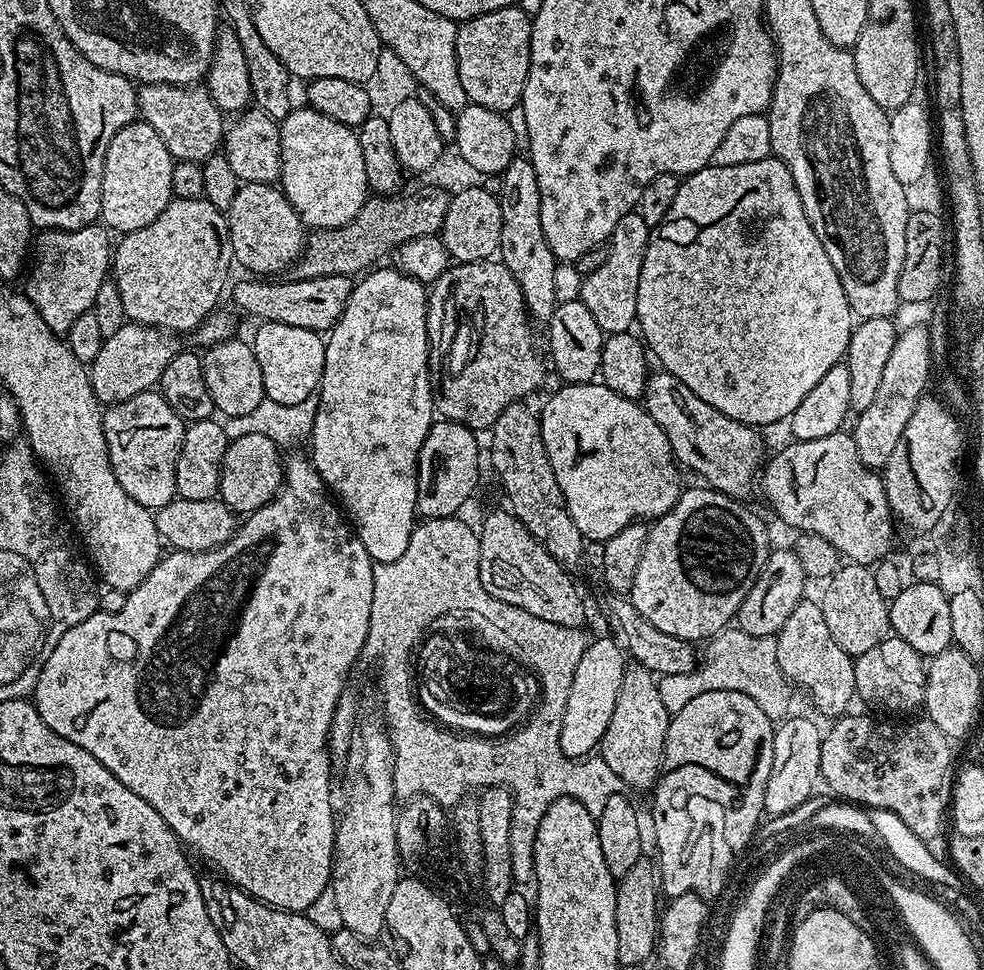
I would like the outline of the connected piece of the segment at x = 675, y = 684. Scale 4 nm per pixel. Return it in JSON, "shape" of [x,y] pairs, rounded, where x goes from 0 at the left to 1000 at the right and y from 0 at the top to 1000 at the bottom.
{"shape":[[[744,645],[733,652],[716,668],[720,669],[713,672],[713,682],[708,684],[704,693],[670,698],[671,714],[675,718],[677,732],[682,735],[693,732],[697,724],[722,711],[746,711],[766,720],[766,724],[770,724],[770,728],[774,728],[776,735],[787,744],[802,737],[806,710],[791,687],[788,656],[758,654],[751,646]]]}

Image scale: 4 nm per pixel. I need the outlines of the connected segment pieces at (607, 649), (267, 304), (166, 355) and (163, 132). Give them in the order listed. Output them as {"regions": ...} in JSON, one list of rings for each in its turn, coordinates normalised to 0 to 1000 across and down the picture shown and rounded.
{"regions":[[[[606,660],[595,667],[587,691],[583,691],[583,703],[579,707],[579,720],[575,720],[575,736],[571,736],[569,768],[579,781],[593,781],[605,776],[616,751],[623,739],[628,709],[636,686],[636,672],[625,660]]],[[[332,285],[318,289],[290,288],[290,293],[276,293],[272,287],[244,289],[236,301],[236,309],[260,332],[287,332],[291,336],[307,336],[307,340],[332,343],[343,332],[358,302],[359,290],[353,285]]],[[[127,333],[122,340],[112,347],[106,348],[104,361],[100,361],[100,369],[91,376],[93,401],[103,418],[113,419],[128,414],[128,410],[136,410],[136,406],[155,403],[165,390],[165,381],[173,374],[180,363],[184,362],[178,345],[147,334]]],[[[147,87],[138,96],[138,109],[141,123],[147,128],[157,130],[161,142],[169,146],[169,155],[173,155],[176,166],[206,167],[225,156],[230,124],[224,111],[217,109],[210,90]]]]}

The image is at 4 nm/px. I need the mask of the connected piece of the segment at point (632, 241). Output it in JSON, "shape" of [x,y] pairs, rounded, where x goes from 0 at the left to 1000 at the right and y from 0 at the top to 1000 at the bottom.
{"shape":[[[643,216],[636,221],[632,229],[628,229],[621,247],[616,253],[616,270],[612,270],[612,274],[608,274],[604,282],[592,286],[588,309],[596,315],[596,320],[600,320],[604,332],[608,332],[615,344],[636,342],[646,334],[648,286],[652,282],[652,266],[657,266],[660,238],[649,219]]]}

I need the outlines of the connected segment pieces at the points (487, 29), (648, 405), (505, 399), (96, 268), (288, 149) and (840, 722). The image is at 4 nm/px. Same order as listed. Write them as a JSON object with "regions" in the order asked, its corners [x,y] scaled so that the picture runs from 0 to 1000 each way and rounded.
{"regions":[[[[527,6],[511,8],[510,10],[502,10],[498,14],[490,14],[484,16],[481,21],[471,22],[464,31],[464,68],[465,80],[470,80],[470,93],[474,93],[474,101],[476,106],[485,107],[486,109],[494,109],[494,113],[502,113],[503,115],[511,115],[513,118],[524,108],[527,108],[530,101],[530,93],[535,89],[535,80],[539,76],[539,47],[541,46],[541,16],[536,12],[532,12]]],[[[674,381],[664,382],[660,387],[652,415],[661,427],[661,431],[665,431],[665,435],[669,435],[669,439],[673,439],[673,443],[683,461],[684,470],[696,484],[699,481],[701,486],[708,487],[715,494],[712,496],[727,507],[749,513],[759,512],[760,502],[763,499],[765,502],[766,496],[778,474],[776,454],[768,446],[771,444],[765,438],[755,437],[730,423],[726,423],[726,419],[713,414],[713,410],[709,410],[709,406],[705,406],[705,402],[701,402],[701,398],[689,394],[689,390],[685,390],[685,386]]],[[[501,266],[498,268],[487,268],[486,270],[474,270],[473,272],[460,271],[457,275],[455,275],[455,277],[451,279],[451,281],[447,284],[445,288],[443,288],[443,290],[435,297],[435,385],[439,391],[439,414],[442,424],[446,426],[450,432],[460,433],[463,437],[468,437],[475,441],[479,441],[481,443],[489,443],[488,441],[492,441],[492,443],[496,443],[499,442],[503,432],[506,431],[508,427],[510,427],[514,419],[518,419],[519,415],[524,413],[532,413],[534,410],[537,410],[535,408],[539,407],[540,404],[547,403],[549,400],[549,395],[551,395],[553,392],[553,375],[555,379],[555,371],[551,366],[551,363],[551,368],[549,368],[549,363],[547,360],[545,360],[545,351],[543,347],[541,347],[541,338],[543,339],[543,334],[538,327],[537,316],[533,314],[530,299],[526,299],[526,291],[522,287],[522,282],[518,278],[514,278],[514,274],[507,267]]],[[[101,230],[88,231],[79,237],[59,237],[58,235],[47,235],[38,238],[35,243],[35,260],[38,260],[37,269],[32,269],[28,285],[28,297],[26,304],[35,320],[43,324],[43,332],[51,336],[51,340],[58,344],[67,344],[71,336],[83,324],[95,321],[100,297],[109,290],[112,285],[112,273],[116,259],[116,247],[109,234]]],[[[312,109],[298,110],[284,130],[287,163],[283,190],[295,212],[314,236],[352,233],[376,201],[363,133],[339,126]]],[[[859,736],[849,743],[846,752],[836,756],[833,772],[834,805],[847,816],[846,821],[867,830],[885,835],[895,833],[908,836],[917,843],[933,864],[947,868],[955,857],[960,857],[961,842],[967,827],[970,807],[970,786],[967,790],[967,771],[963,760],[941,740],[927,742],[924,746],[901,746],[898,742],[885,742],[882,738]]]]}

